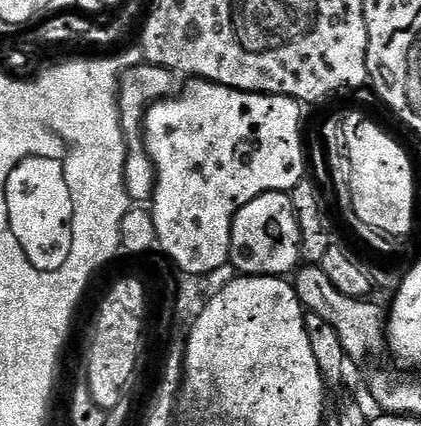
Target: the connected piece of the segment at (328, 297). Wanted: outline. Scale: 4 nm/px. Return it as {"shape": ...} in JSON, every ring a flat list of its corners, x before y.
{"shape":[[321,265,300,266,294,272,293,286,299,302,307,311,317,313,317,317,325,317,325,321,329,321,329,325,333,325,333,329,337,329,337,333,341,337,341,345,352,364,379,359,382,357,383,351,385,355,389,347,387,337,389,315,384,308,382,311,377,304,371,303,370,298,354,299,341,293,341,289,337,289,333,285,333,281,329,281,329,277,325,277,325,269]]}

